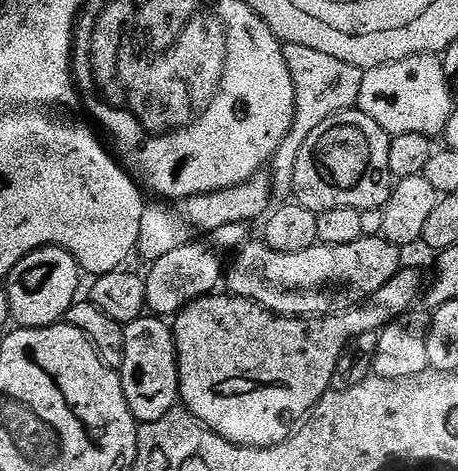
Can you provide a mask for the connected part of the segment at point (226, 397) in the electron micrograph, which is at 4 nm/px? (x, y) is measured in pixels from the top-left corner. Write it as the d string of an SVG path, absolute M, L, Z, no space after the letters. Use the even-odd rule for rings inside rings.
M403 267L387 283L383 283L383 287L379 287L379 291L372 293L360 305L355 305L351 309L344 309L342 313L330 313L327 317L283 317L279 313L273 313L270 309L257 305L254 301L248 301L246 297L235 297L232 295L224 295L225 297L217 297L218 295L201 297L176 314L175 320L171 325L173 338L177 344L177 366L179 367L179 383L181 384L180 400L191 415L198 417L207 428L215 431L233 445L242 445L252 449L266 449L272 445L278 445L279 442L285 440L290 432L289 420L292 417L304 418L306 414L316 407L323 394L328 393L333 388L335 367L339 363L343 351L349 346L350 341L355 340L356 337L364 333L377 333L395 319L399 319L404 313L410 312L416 306L413 304L417 301L420 289L422 292L423 281L421 285L420 273L415 269Z

